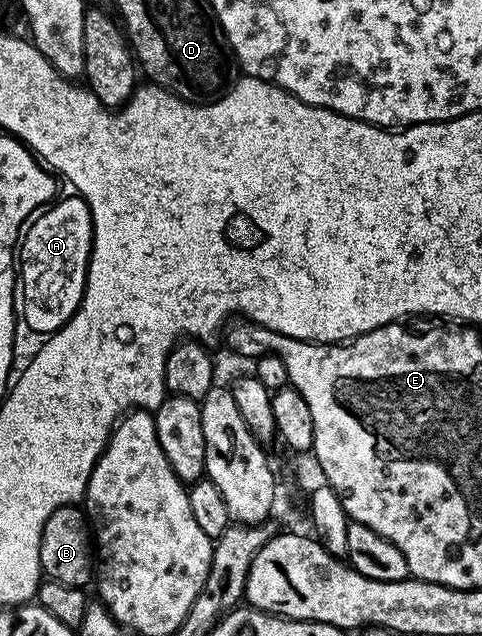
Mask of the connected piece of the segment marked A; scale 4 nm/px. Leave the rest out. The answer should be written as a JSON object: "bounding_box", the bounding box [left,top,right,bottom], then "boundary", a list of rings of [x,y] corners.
{"bounding_box":[28,167,92,329],"boundary":[[[58,167],[58,195],[54,197],[54,211],[42,219],[40,231],[30,235],[28,241],[28,309],[32,309],[32,325],[50,329],[58,325],[76,305],[78,295],[84,291],[82,281],[88,280],[88,258],[92,256],[92,207],[88,195],[76,187],[75,180],[64,177]]]}

